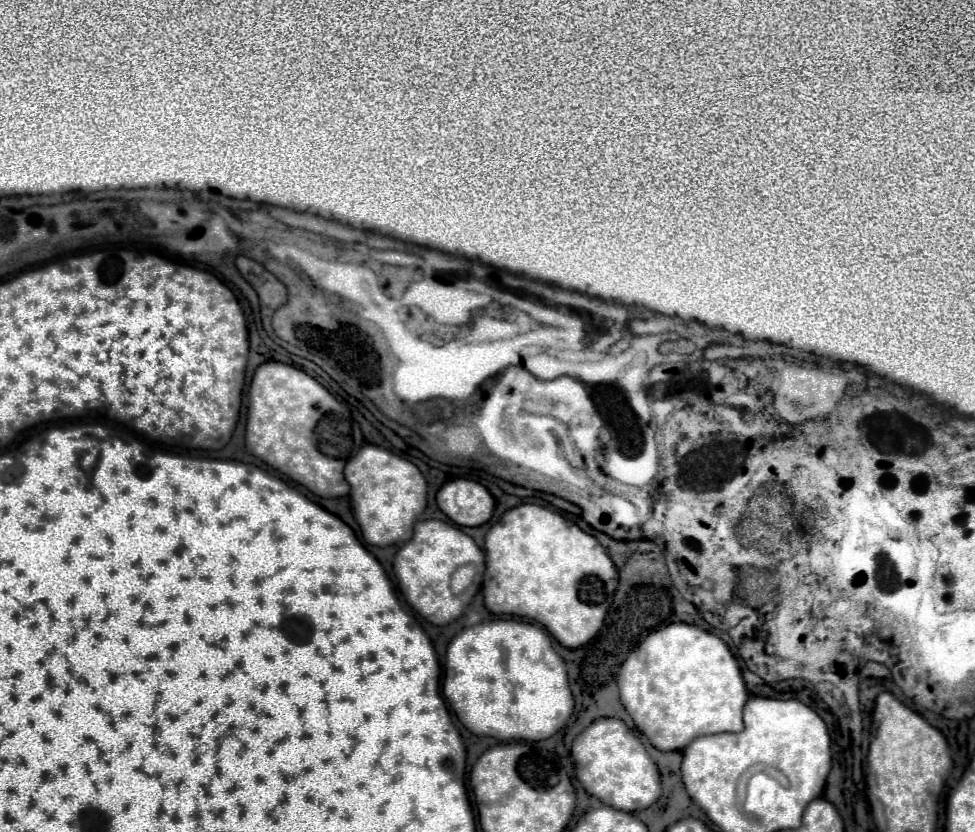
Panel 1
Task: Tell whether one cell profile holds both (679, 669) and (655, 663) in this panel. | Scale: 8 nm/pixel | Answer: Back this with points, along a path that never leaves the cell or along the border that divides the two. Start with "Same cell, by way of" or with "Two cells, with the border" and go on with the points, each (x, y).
Same cell, by way of (664, 665)

